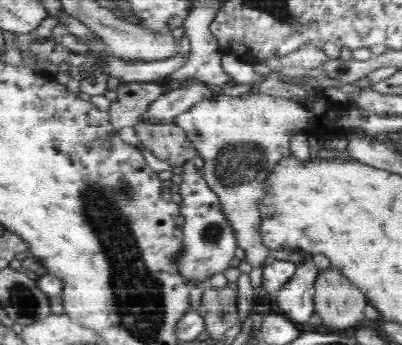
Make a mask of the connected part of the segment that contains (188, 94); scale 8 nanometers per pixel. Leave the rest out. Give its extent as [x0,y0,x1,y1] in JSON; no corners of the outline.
[147,83,213,124]

